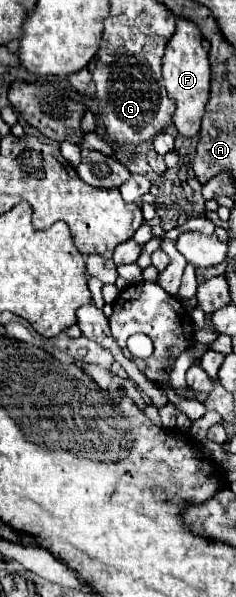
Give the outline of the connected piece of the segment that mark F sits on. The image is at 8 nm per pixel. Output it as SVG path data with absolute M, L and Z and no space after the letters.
M184 17L176 19L176 31L166 45L166 53L162 57L162 73L164 73L164 87L176 101L174 125L180 135L192 137L200 129L200 121L204 115L204 105L210 95L210 65L208 53L202 47L202 33L194 21Z

